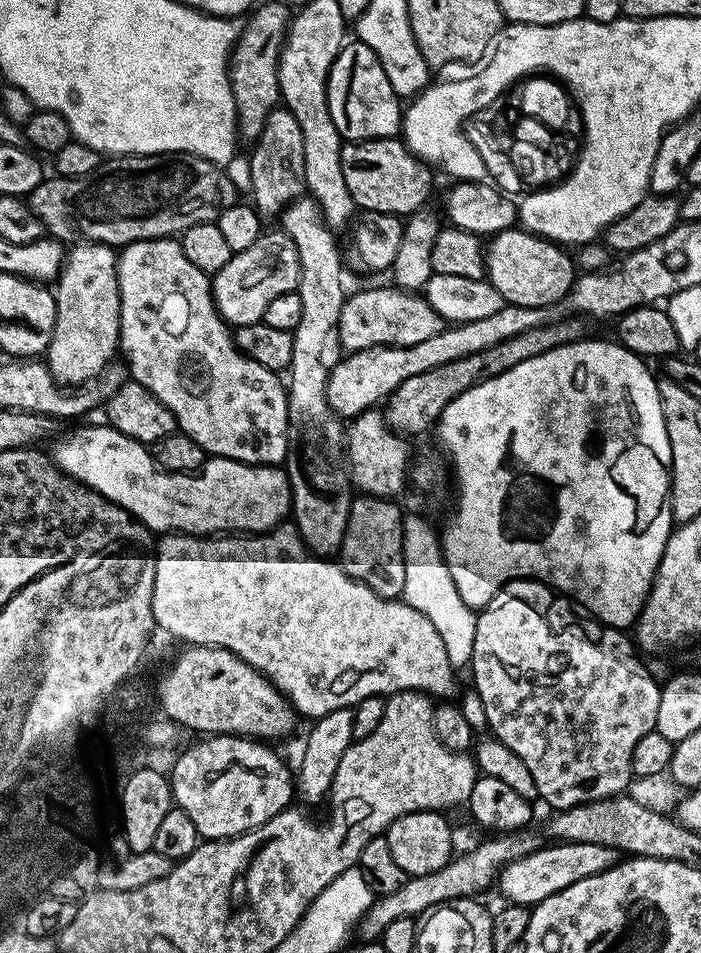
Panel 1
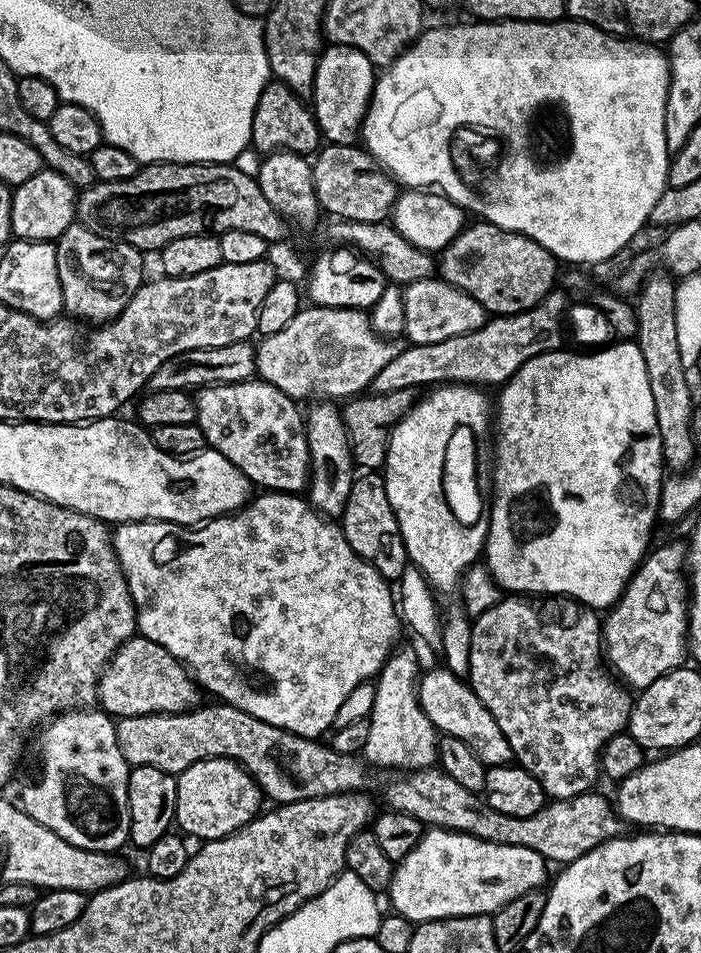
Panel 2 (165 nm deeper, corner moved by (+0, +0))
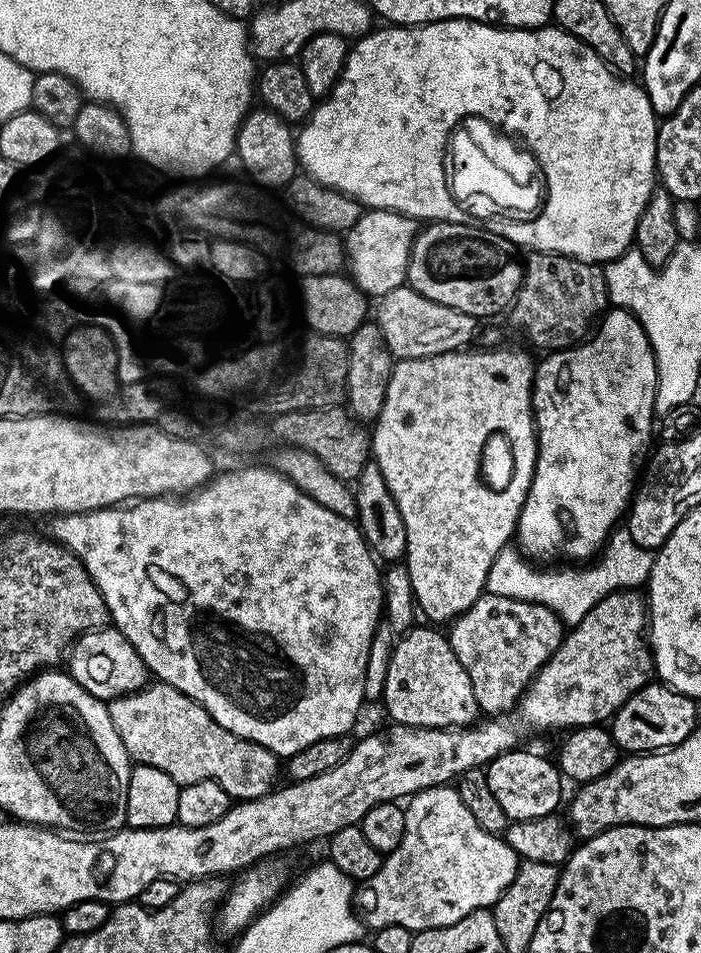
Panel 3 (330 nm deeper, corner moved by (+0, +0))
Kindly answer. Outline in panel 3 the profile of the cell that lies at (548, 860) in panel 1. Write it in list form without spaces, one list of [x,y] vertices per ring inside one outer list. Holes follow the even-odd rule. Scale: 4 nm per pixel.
[[[455,787],[423,788],[407,801],[404,817],[406,828],[402,842],[384,856],[384,865],[378,874],[374,874],[372,880],[363,881],[358,888],[358,912],[369,929],[406,926],[415,934],[427,928],[450,926],[474,910],[491,909],[506,886],[514,882],[516,851],[500,836],[482,830],[478,822],[474,822]]]

